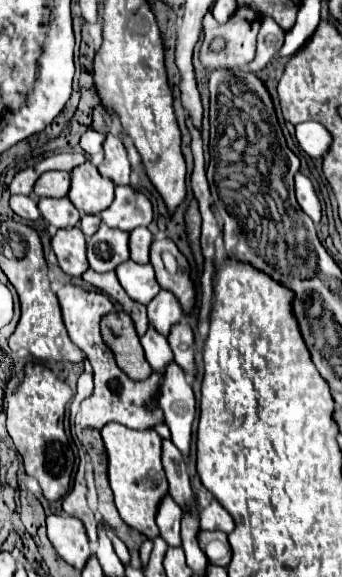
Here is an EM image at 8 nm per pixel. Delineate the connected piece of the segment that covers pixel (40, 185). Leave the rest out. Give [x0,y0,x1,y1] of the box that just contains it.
[34,172,70,198]

